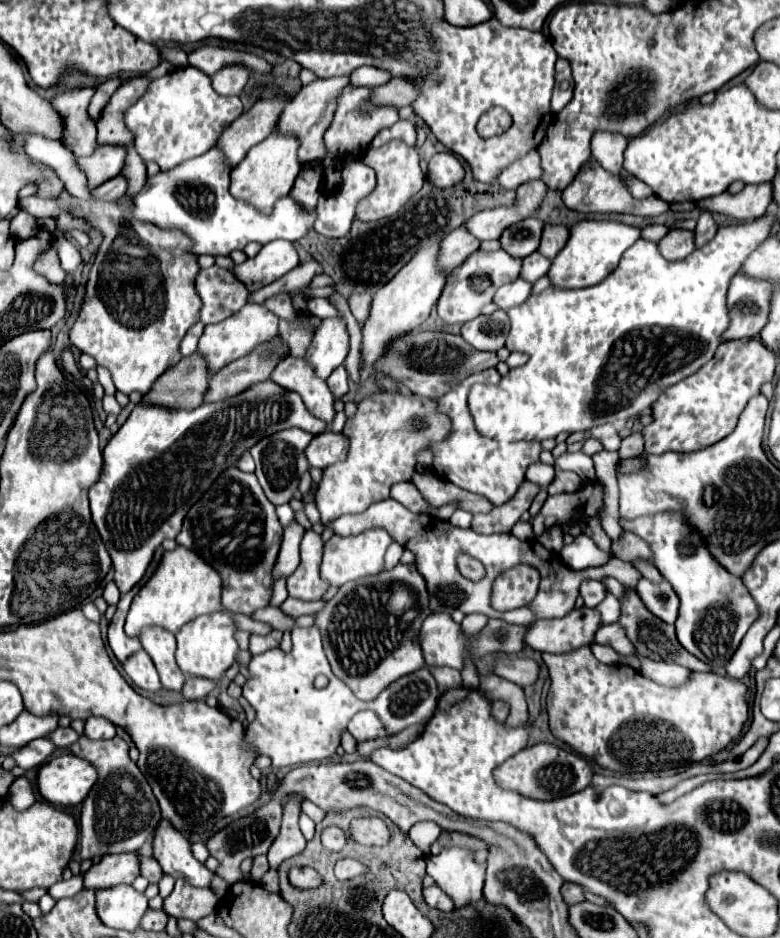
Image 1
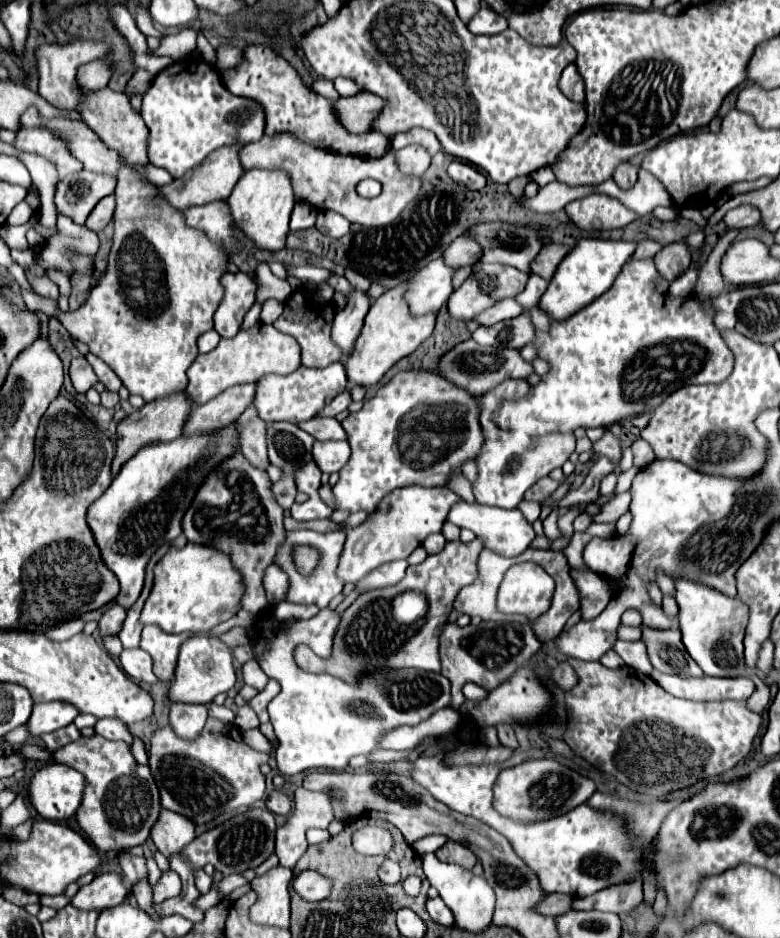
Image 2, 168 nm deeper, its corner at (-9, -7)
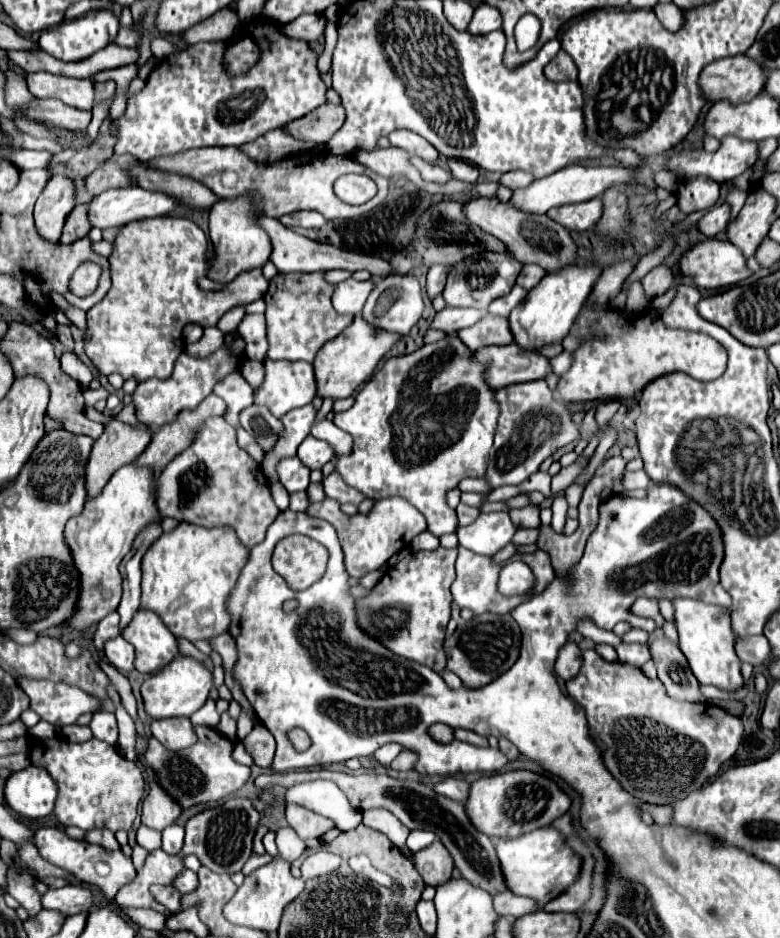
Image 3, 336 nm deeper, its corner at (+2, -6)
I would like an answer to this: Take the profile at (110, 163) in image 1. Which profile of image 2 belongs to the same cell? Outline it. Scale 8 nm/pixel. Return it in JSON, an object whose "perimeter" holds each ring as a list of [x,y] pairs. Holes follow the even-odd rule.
{"perimeter":[[[86,169],[74,175],[66,175],[56,185],[56,197],[54,197],[56,211],[72,219],[74,223],[82,225],[90,215],[90,211],[94,209],[94,205],[102,197],[114,193],[114,187],[116,187],[116,179],[108,175],[90,173]]]}

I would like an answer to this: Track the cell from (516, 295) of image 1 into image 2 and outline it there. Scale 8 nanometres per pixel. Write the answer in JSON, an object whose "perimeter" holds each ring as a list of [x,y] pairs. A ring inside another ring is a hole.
{"perimeter":[[[502,299],[502,301],[496,301],[492,307],[484,309],[480,315],[476,315],[476,323],[484,325],[484,327],[490,327],[498,321],[504,321],[504,319],[512,319],[516,315],[522,313],[522,307],[516,303],[516,299]]]}

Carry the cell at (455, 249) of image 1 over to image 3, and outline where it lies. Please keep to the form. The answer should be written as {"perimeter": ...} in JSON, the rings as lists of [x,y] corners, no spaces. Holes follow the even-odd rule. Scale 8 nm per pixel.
{"perimeter":[[[397,274],[397,276],[387,276],[377,284],[375,284],[375,290],[371,292],[365,308],[361,310],[361,316],[375,328],[407,334],[419,322],[423,308],[425,308],[425,292],[419,284],[419,280],[413,274],[405,274],[405,276]]]}

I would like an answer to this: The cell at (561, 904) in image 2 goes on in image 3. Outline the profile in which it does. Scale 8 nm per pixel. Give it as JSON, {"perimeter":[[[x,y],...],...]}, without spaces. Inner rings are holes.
{"perimeter":[[[513,892],[497,894],[493,898],[493,906],[495,906],[497,914],[509,916],[509,918],[519,918],[519,916],[525,916],[529,912],[537,912],[539,910],[537,902],[533,902],[531,898],[525,898],[525,896],[517,896]]]}

